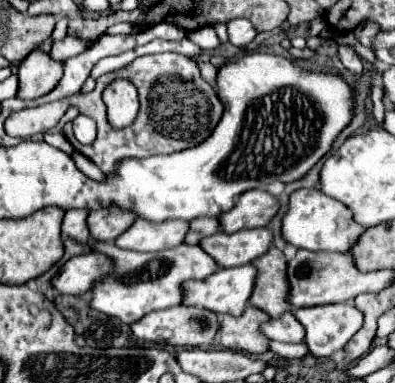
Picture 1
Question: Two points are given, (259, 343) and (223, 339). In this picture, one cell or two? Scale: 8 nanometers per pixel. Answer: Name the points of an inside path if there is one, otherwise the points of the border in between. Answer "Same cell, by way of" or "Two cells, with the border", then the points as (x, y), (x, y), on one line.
Same cell, by way of (241, 339)

